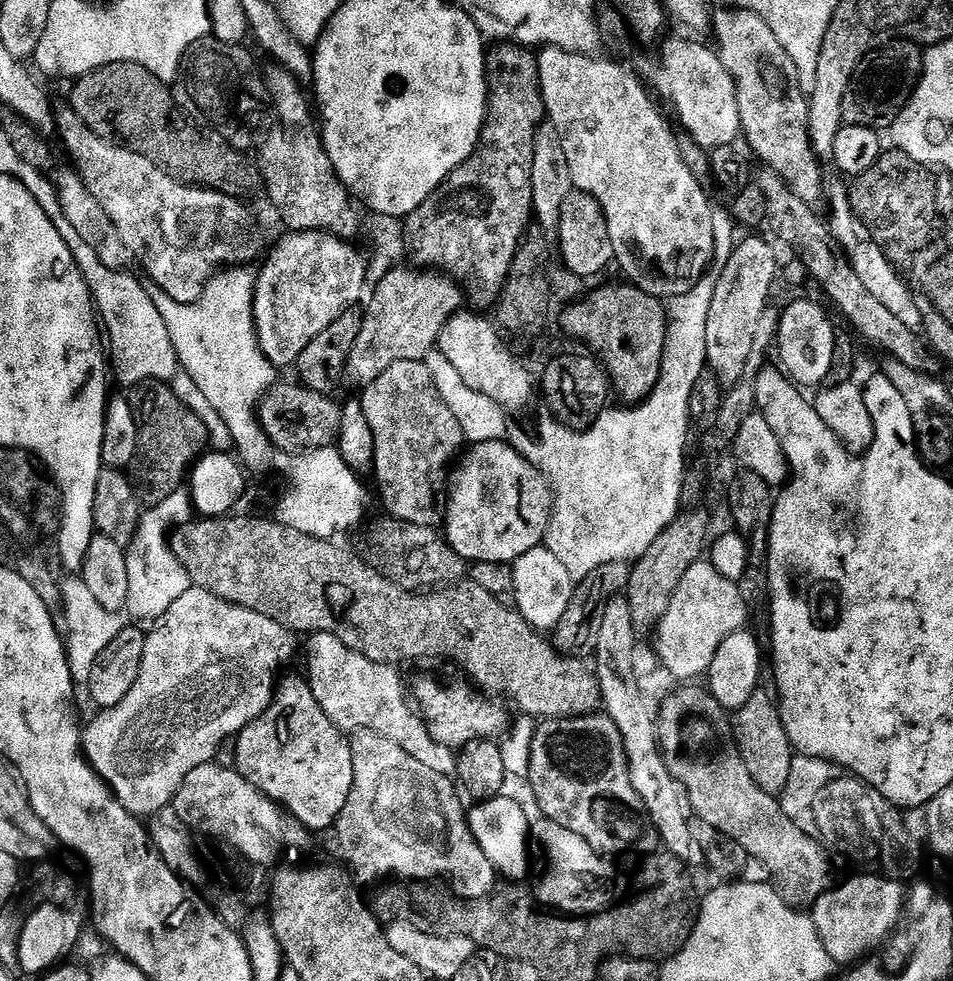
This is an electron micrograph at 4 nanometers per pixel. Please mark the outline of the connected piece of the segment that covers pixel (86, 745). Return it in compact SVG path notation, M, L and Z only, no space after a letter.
M192 586L186 590L182 598L176 602L162 616L151 625L151 630L145 638L145 650L142 653L141 669L138 670L137 681L130 687L129 693L122 702L113 708L97 711L97 716L89 724L82 728L82 753L84 759L91 765L97 776L111 789L113 796L126 811L131 812L137 818L155 817L155 812L160 812L169 807L175 795L179 791L183 780L192 770L198 768L202 758L212 758L216 751L223 746L224 740L231 741L239 736L240 732L248 724L254 723L259 716L272 705L274 693L278 687L277 677L272 677L292 655L296 652L297 637L289 632L278 622L266 618L262 614L254 614L254 610L246 610L242 606L234 606L206 590Z

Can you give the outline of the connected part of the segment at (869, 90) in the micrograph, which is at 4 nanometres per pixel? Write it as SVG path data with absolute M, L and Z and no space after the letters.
M893 40L891 44L883 44L875 48L869 56L864 56L862 62L854 70L850 86L846 88L846 98L842 101L842 118L844 124L850 126L866 126L877 130L891 129L892 123L902 114L904 107L916 92L920 84L920 75L924 72L924 52L921 45L911 40Z

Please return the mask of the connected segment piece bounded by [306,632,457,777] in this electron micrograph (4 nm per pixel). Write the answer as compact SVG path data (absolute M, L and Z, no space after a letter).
M315 633L308 644L308 672L306 679L312 685L312 693L322 706L326 718L334 722L345 734L370 730L374 734L382 734L382 738L390 738L390 742L398 742L410 758L418 758L422 766L430 766L430 770L438 770L438 774L455 777L457 753L448 748L445 744L440 744L430 734L427 723L419 711L412 709L412 704L408 701L408 692L404 689L404 680L399 676L397 669L391 664L375 664L362 654L350 650L338 638L332 634Z

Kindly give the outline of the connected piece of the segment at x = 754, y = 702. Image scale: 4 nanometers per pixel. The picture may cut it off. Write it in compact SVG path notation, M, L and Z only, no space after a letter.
M757 688L754 694L750 694L746 706L735 709L731 717L732 737L742 754L742 762L746 762L746 770L750 770L750 778L754 778L754 782L758 782L758 786L762 786L766 794L779 797L789 781L794 749L786 734L786 726L782 726L782 714L777 697L771 691L768 693L766 688Z

